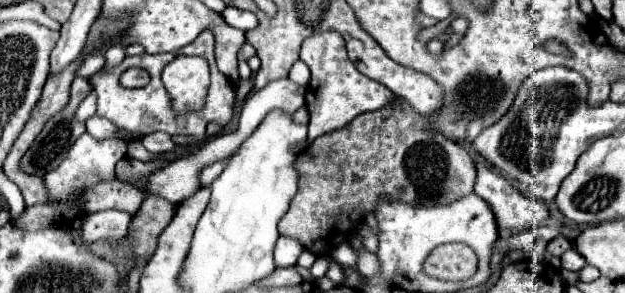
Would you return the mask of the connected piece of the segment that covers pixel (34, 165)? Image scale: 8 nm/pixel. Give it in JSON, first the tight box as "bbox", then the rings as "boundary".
{"bbox":[23,78,91,176],"boundary":[[[75,78],[75,80],[73,80],[73,84],[71,84],[71,96],[69,96],[67,106],[65,106],[59,114],[55,114],[55,118],[49,118],[49,120],[47,120],[47,124],[43,126],[39,138],[31,144],[31,148],[29,148],[29,150],[25,152],[25,156],[23,156],[23,170],[25,170],[27,174],[45,176],[47,172],[55,170],[55,168],[63,162],[63,158],[67,156],[67,152],[69,152],[69,148],[73,146],[73,142],[86,131],[85,124],[75,120],[75,110],[77,110],[79,104],[81,104],[81,100],[83,100],[89,92],[91,92],[91,86],[89,86],[89,82],[87,82],[85,78]]]}

